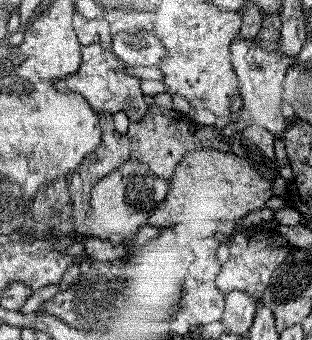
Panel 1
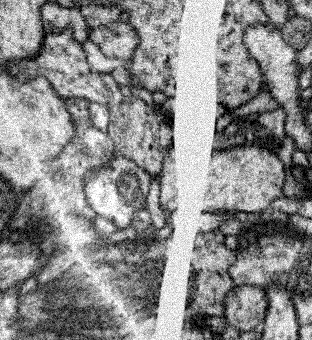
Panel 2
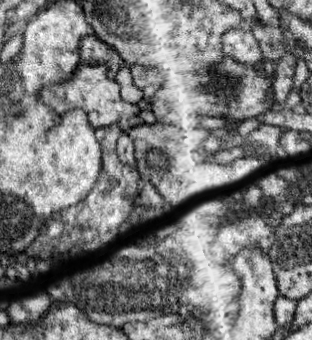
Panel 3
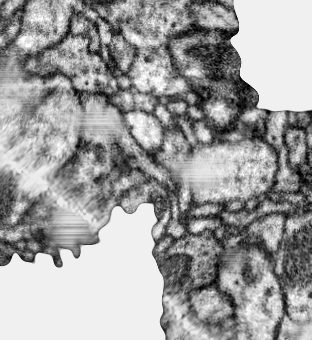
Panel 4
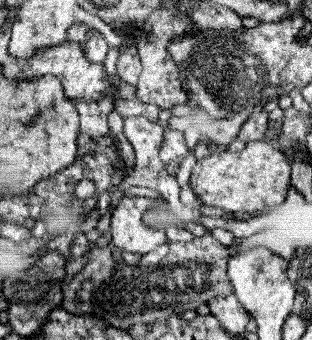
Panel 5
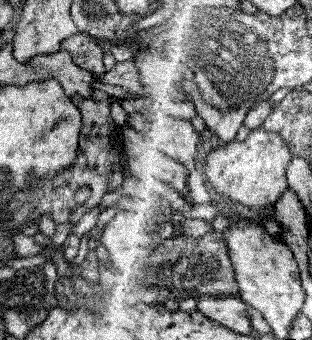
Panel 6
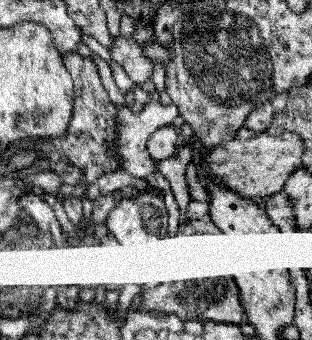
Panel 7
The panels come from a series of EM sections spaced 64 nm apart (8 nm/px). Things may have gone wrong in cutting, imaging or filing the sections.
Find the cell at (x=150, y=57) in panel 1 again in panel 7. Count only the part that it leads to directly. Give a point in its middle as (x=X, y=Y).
(x=126, y=53)

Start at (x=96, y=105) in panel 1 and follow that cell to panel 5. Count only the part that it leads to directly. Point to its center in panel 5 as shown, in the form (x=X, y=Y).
(x=83, y=81)

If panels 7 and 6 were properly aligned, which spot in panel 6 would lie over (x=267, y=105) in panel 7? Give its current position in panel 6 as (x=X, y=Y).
(x=263, y=102)

